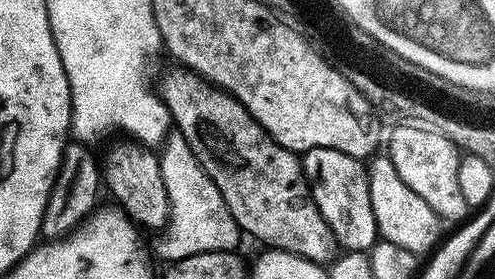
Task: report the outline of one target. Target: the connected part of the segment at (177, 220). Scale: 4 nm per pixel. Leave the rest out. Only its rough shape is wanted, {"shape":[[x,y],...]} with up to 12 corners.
{"shape":[[186,137],[159,152],[167,262],[239,248],[242,232]]}

